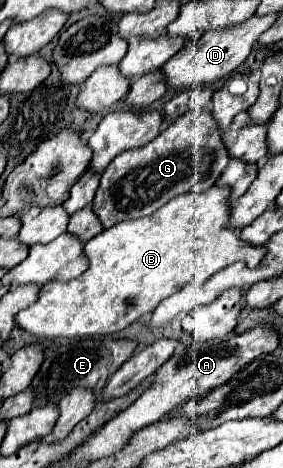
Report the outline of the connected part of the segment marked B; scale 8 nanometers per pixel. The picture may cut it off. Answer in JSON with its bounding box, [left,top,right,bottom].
[16,185,266,337]

